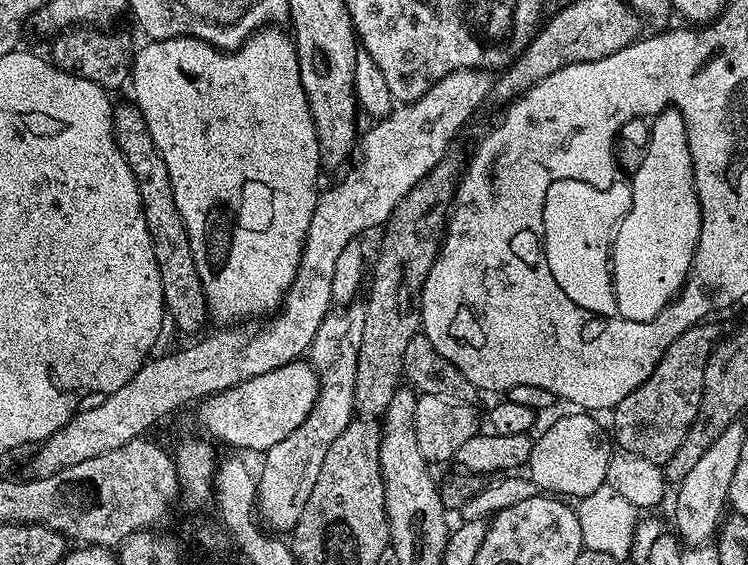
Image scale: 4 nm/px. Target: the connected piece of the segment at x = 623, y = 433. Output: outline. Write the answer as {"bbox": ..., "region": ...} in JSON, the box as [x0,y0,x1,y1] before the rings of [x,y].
{"bbox":[610,322,717,466],"region":[[[697,322],[678,334],[678,338],[670,342],[666,354],[662,354],[658,366],[654,366],[654,374],[650,374],[650,378],[646,378],[638,390],[626,394],[626,398],[611,409],[610,432],[623,451],[650,458],[650,462],[663,466],[674,450],[682,446],[698,414],[704,367],[717,339],[715,336],[716,328],[712,322]]]}

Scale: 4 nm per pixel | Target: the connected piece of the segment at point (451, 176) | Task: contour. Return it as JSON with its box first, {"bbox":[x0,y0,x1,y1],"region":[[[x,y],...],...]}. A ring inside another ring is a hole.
{"bbox":[354,154,462,417],"region":[[[449,154],[440,160],[408,191],[406,198],[398,202],[398,206],[393,210],[392,217],[386,225],[386,230],[389,230],[390,234],[384,240],[384,249],[381,250],[376,265],[371,265],[370,282],[372,278],[372,285],[368,284],[366,288],[368,304],[363,305],[362,342],[356,348],[358,370],[354,378],[354,409],[361,417],[383,417],[384,411],[390,406],[390,398],[394,398],[396,389],[402,384],[402,365],[406,346],[410,338],[414,338],[421,331],[417,297],[420,295],[420,286],[426,274],[430,274],[430,266],[440,254],[450,209],[456,198],[456,186],[460,183],[462,175],[461,161],[456,161],[454,156]]]}

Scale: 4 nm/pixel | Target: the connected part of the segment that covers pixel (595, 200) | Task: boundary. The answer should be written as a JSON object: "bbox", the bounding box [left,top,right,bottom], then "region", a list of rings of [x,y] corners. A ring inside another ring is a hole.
{"bbox":[544,178,632,316],"region":[[[584,178],[556,180],[546,190],[544,203],[544,253],[550,266],[550,274],[554,274],[554,282],[562,286],[562,294],[570,298],[578,306],[590,310],[596,316],[617,315],[615,290],[613,288],[613,272],[610,267],[610,249],[613,237],[624,216],[631,208],[632,185],[627,179],[613,179],[612,183],[603,186],[589,184]]]}

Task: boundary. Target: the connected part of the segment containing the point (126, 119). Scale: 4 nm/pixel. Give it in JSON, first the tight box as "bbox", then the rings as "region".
{"bbox":[112,102,210,333],"region":[[[134,102],[117,103],[113,107],[112,133],[122,158],[126,158],[126,166],[130,166],[130,174],[134,174],[134,182],[138,182],[146,230],[150,230],[154,258],[158,262],[158,274],[162,278],[167,315],[181,333],[196,332],[203,326],[204,319],[209,319],[210,313],[202,290],[202,278],[198,278],[198,266],[194,266],[194,250],[190,250],[190,238],[186,234],[182,214],[178,214],[178,202],[174,202],[174,190],[170,186],[170,174],[166,174],[166,162],[158,146],[154,146],[154,138],[150,138],[142,110]]]}

